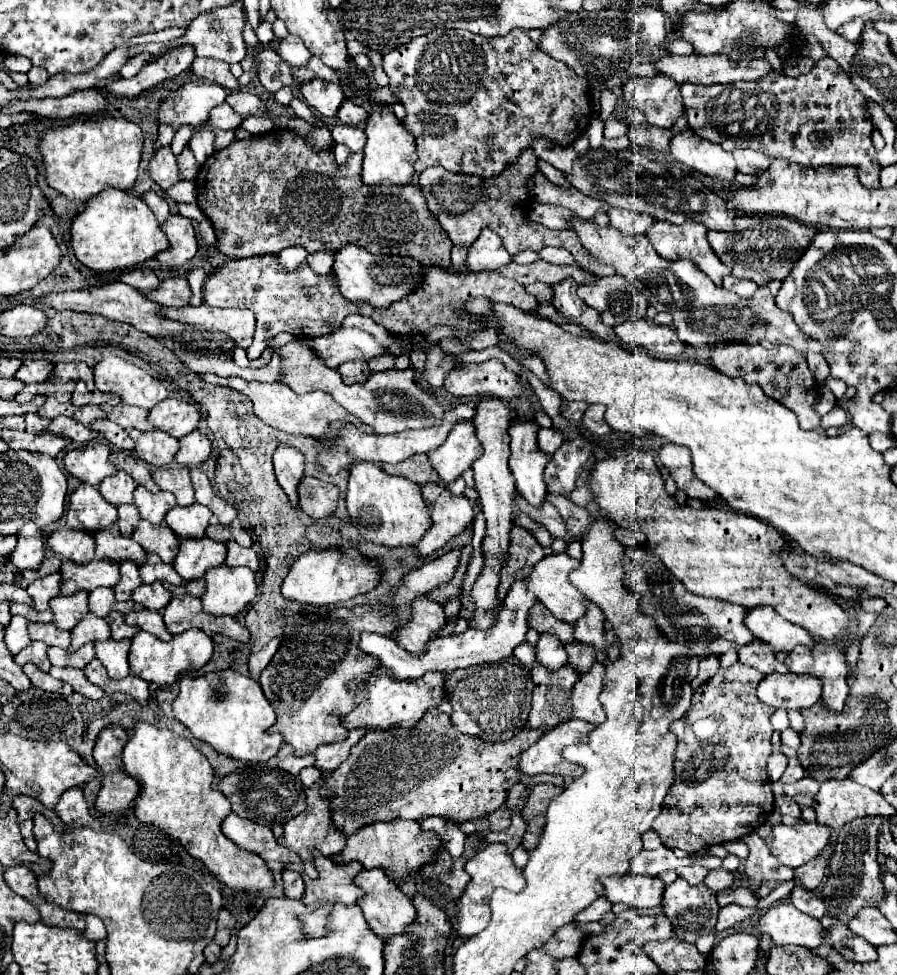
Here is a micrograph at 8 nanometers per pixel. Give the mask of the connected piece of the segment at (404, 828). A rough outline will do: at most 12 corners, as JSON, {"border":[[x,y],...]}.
{"border":[[414,820],[368,824],[342,864],[382,868],[396,884],[434,864],[440,839]]}

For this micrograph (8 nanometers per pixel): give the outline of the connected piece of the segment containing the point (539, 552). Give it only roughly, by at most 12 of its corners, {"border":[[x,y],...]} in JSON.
{"border":[[524,528],[510,530],[498,600],[528,576],[544,548]]}

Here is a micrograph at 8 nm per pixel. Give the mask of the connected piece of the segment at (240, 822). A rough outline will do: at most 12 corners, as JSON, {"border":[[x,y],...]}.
{"border":[[230,814],[224,836],[268,860],[288,862],[268,826]]}

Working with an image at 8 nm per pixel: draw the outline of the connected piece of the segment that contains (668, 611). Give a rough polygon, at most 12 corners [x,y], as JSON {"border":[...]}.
{"border":[[642,548],[624,584],[700,660],[756,640],[744,608],[690,594]]}

